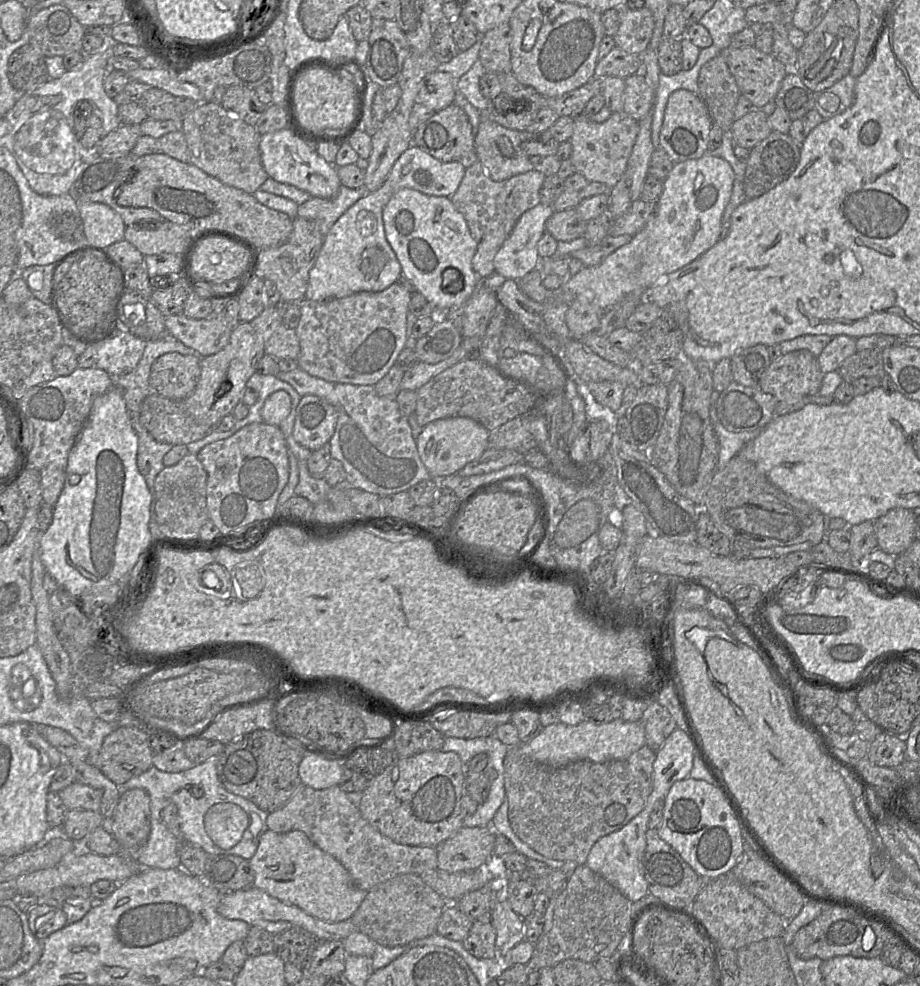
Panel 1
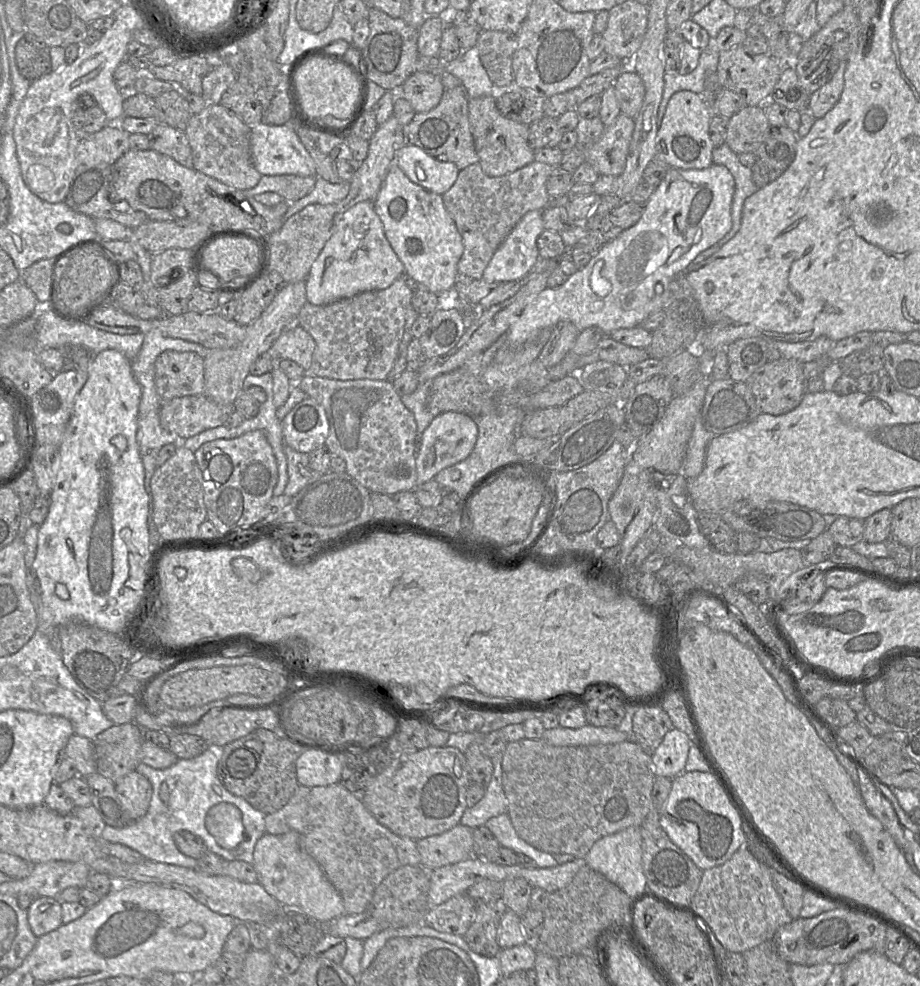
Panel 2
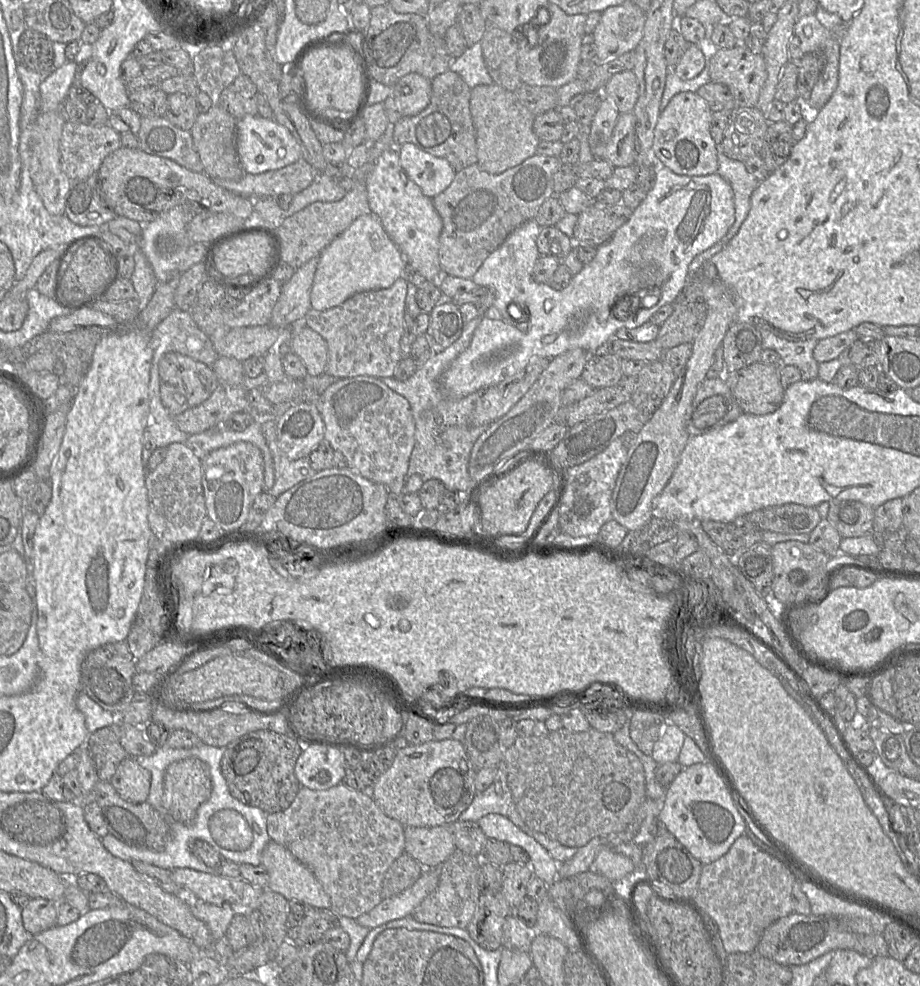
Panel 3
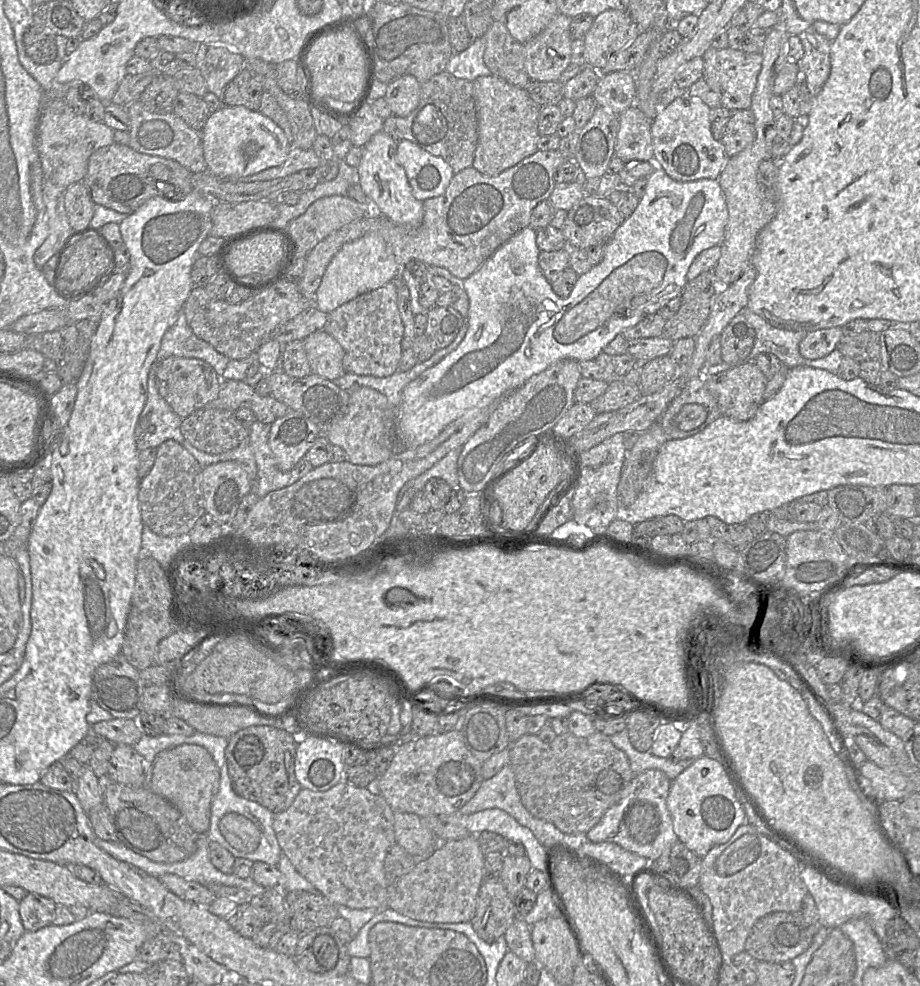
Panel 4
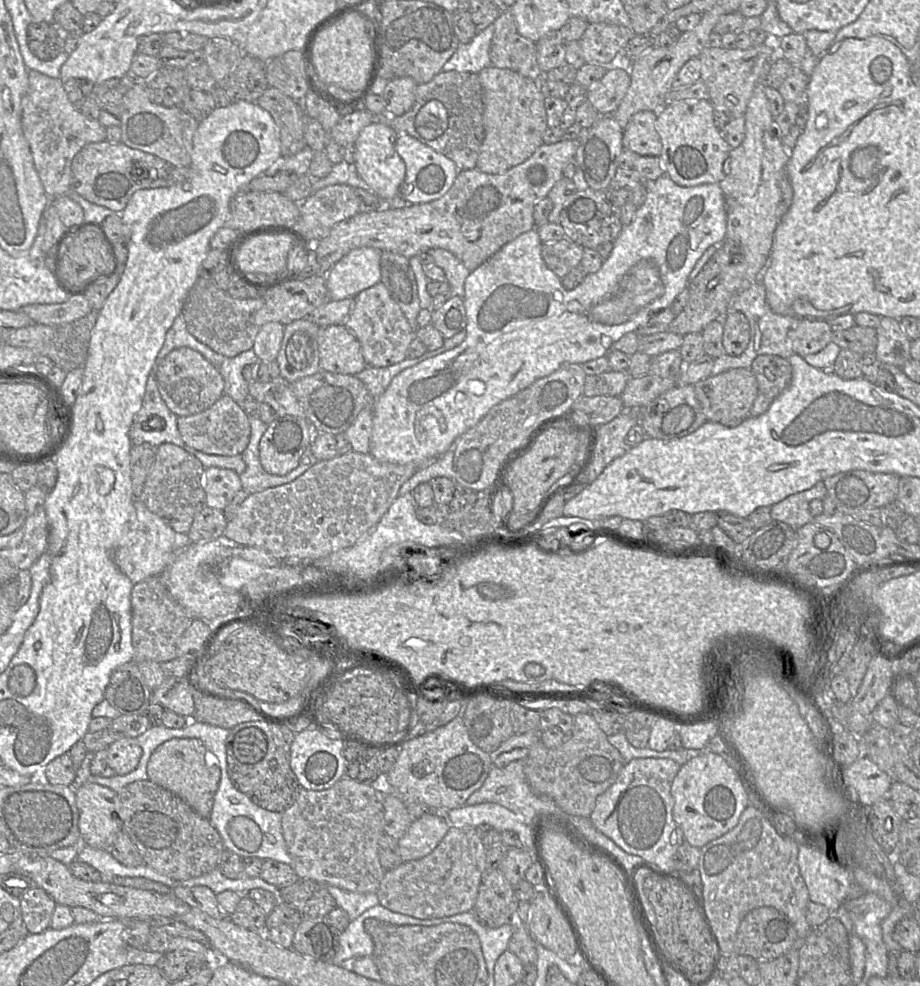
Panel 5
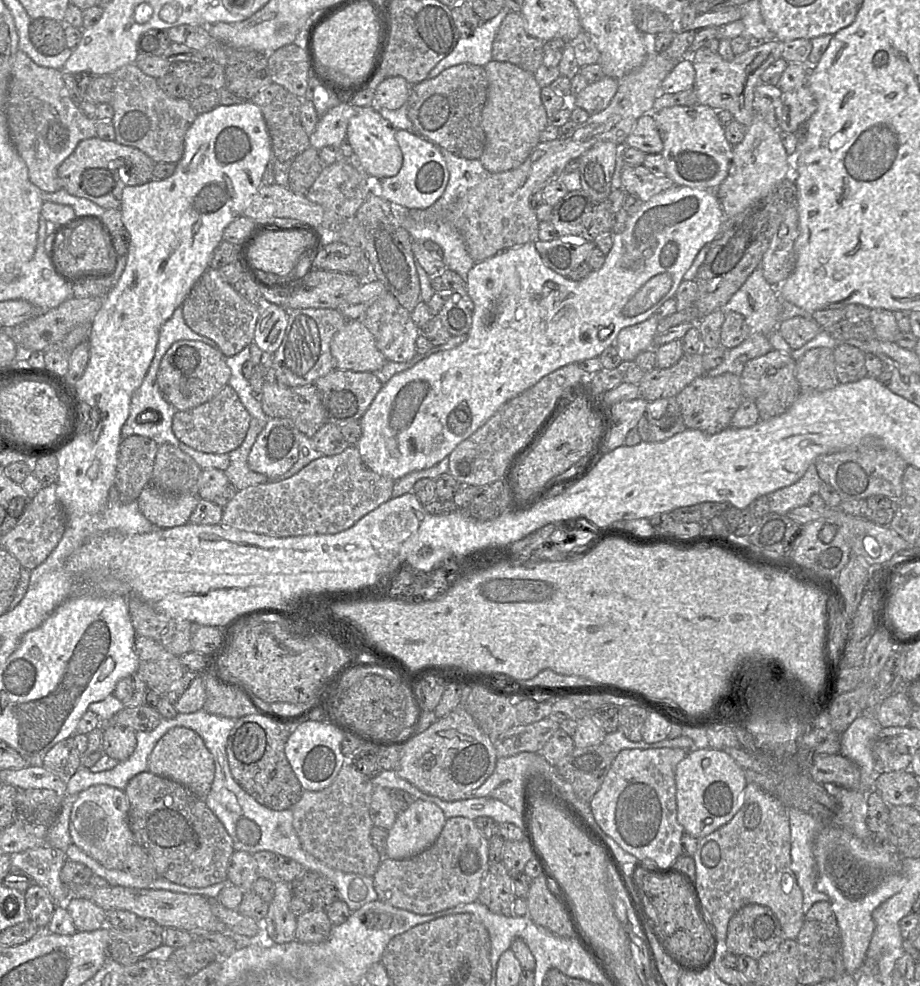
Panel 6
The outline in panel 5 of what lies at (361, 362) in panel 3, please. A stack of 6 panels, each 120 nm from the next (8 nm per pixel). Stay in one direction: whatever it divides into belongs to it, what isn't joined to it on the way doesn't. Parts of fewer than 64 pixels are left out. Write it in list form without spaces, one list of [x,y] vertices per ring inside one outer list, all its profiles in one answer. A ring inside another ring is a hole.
[[[379,282],[359,293],[354,299],[355,306],[345,326],[360,342],[367,365],[382,368],[407,359],[406,352],[412,340],[416,338],[416,332],[410,327],[387,288]]]

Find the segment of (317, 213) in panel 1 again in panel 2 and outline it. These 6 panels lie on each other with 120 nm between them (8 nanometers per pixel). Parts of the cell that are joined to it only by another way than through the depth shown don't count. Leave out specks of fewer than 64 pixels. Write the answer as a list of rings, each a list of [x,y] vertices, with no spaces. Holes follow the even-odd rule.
[[[317,177],[313,190],[306,196],[290,201],[290,207],[284,214],[284,222],[295,213],[310,204],[333,204],[344,199],[350,189],[350,183],[331,183],[322,177]]]

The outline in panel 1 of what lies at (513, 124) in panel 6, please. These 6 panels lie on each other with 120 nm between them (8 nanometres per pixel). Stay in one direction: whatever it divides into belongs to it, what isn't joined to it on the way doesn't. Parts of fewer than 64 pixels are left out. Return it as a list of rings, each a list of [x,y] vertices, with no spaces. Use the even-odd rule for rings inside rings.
[[[481,120],[475,134],[475,148],[478,161],[492,180],[506,180],[534,169],[529,156],[521,149],[522,135],[523,132],[506,128],[493,120]]]

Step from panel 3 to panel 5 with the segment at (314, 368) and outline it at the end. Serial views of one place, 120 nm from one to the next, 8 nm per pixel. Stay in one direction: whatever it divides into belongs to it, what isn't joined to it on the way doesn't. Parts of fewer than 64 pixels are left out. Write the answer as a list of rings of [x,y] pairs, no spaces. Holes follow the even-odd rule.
[[[345,325],[320,328],[317,342],[321,371],[355,375],[368,366],[360,342]]]

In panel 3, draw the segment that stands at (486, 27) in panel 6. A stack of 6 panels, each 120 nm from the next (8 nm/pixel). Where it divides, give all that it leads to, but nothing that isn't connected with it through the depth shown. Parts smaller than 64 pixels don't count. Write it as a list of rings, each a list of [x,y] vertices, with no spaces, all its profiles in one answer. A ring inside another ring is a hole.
[[[480,42],[468,46],[461,56],[452,59],[449,70],[458,73],[471,89],[494,83],[485,66]]]

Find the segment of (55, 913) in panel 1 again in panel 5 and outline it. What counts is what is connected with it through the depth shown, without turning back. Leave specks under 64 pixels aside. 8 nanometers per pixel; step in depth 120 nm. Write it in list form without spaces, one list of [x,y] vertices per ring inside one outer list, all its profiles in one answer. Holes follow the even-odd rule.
[[[34,886],[21,896],[21,914],[25,931],[40,934],[50,928],[56,902],[43,889]]]

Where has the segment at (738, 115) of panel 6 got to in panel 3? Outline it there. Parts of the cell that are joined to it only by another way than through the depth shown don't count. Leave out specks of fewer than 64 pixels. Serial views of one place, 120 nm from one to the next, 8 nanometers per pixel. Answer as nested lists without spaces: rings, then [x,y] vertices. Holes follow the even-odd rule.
[[[743,43],[731,49],[718,49],[708,61],[710,82],[728,87],[735,107],[756,107],[767,79],[764,57],[753,54]]]

